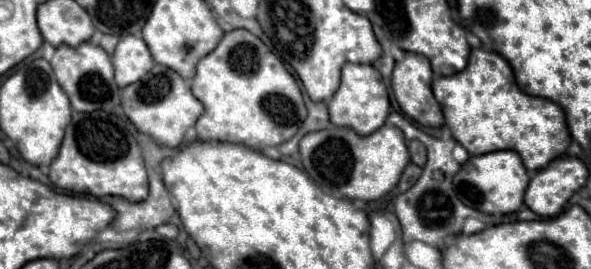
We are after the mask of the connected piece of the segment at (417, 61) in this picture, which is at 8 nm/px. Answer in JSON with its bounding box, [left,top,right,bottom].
[392,52,444,128]

